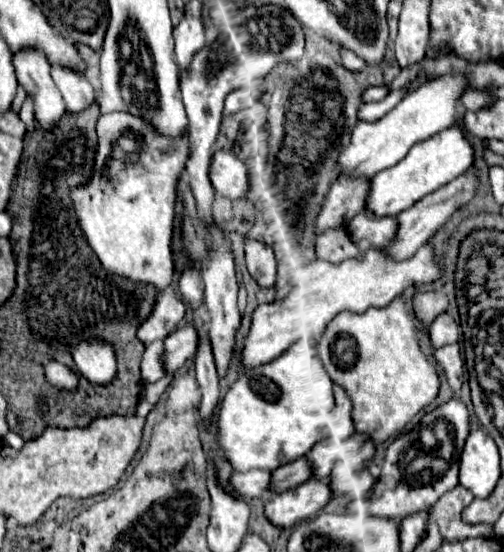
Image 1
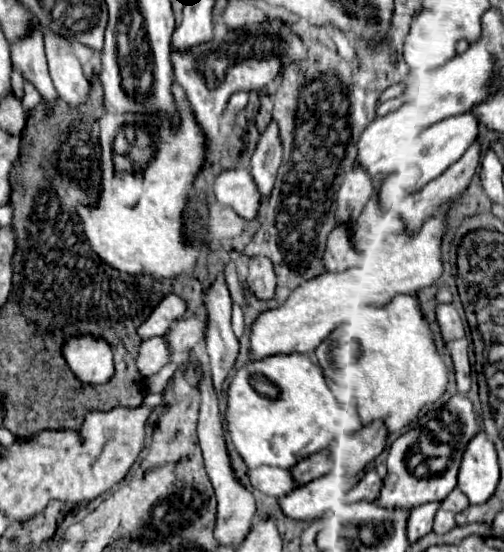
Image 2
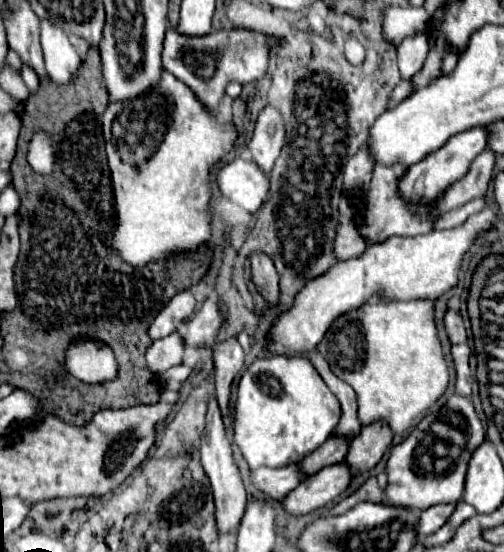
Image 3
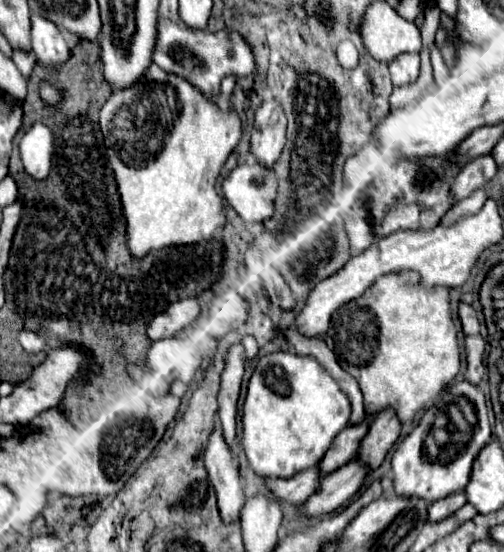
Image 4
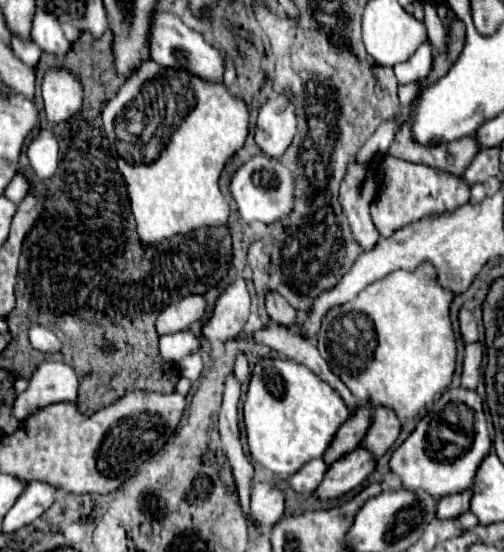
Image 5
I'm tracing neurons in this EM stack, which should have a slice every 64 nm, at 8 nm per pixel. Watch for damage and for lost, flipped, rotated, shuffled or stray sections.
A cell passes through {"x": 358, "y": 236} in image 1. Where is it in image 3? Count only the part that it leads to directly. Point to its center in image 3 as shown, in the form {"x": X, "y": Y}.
{"x": 385, "y": 214}

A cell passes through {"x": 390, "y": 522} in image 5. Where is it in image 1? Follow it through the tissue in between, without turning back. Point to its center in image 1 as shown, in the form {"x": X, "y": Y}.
{"x": 322, "y": 539}

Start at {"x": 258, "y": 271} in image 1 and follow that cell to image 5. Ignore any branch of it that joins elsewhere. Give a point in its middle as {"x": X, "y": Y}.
{"x": 279, "y": 309}

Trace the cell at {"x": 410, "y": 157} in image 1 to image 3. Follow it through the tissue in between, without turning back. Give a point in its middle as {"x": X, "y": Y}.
{"x": 425, "y": 180}

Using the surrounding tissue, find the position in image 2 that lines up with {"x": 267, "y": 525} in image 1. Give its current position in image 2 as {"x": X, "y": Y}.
{"x": 275, "y": 522}

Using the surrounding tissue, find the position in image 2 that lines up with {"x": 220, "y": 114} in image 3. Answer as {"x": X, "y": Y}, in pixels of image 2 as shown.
{"x": 224, "y": 123}

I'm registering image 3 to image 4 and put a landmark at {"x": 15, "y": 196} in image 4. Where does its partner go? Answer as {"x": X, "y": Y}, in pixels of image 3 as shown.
{"x": 22, "y": 199}

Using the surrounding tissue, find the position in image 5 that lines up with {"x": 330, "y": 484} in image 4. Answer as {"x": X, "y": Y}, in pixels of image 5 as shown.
{"x": 326, "y": 477}

